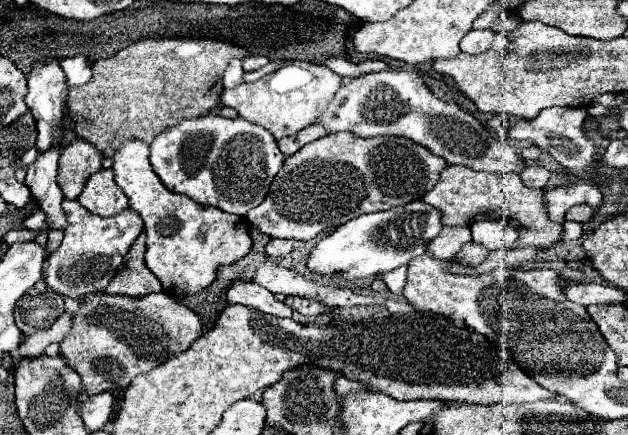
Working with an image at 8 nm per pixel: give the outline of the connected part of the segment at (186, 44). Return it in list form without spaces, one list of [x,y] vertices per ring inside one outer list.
[[[158,38],[140,40],[116,52],[110,58],[96,60],[92,64],[92,80],[84,86],[70,88],[68,92],[68,116],[76,118],[72,130],[78,138],[88,140],[98,152],[118,150],[126,140],[142,140],[152,144],[152,140],[178,124],[184,118],[198,118],[212,112],[220,104],[220,94],[224,90],[222,76],[232,58],[246,56],[244,48],[232,46],[228,42],[218,42],[212,38]]]

